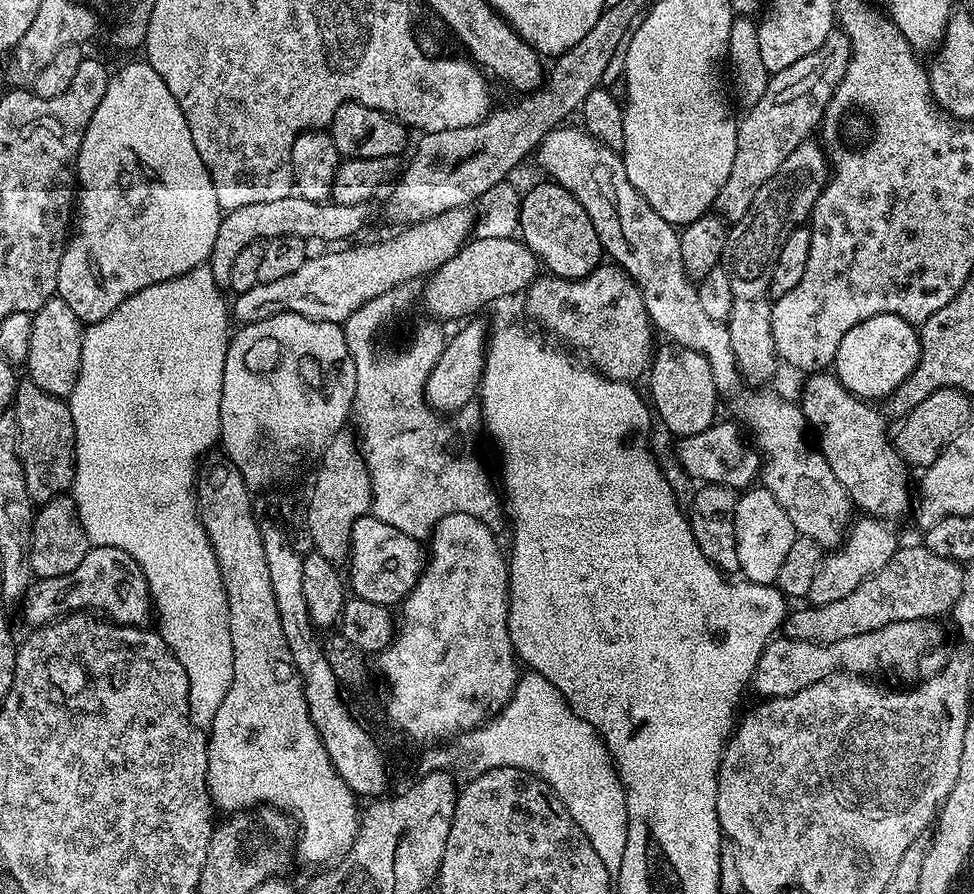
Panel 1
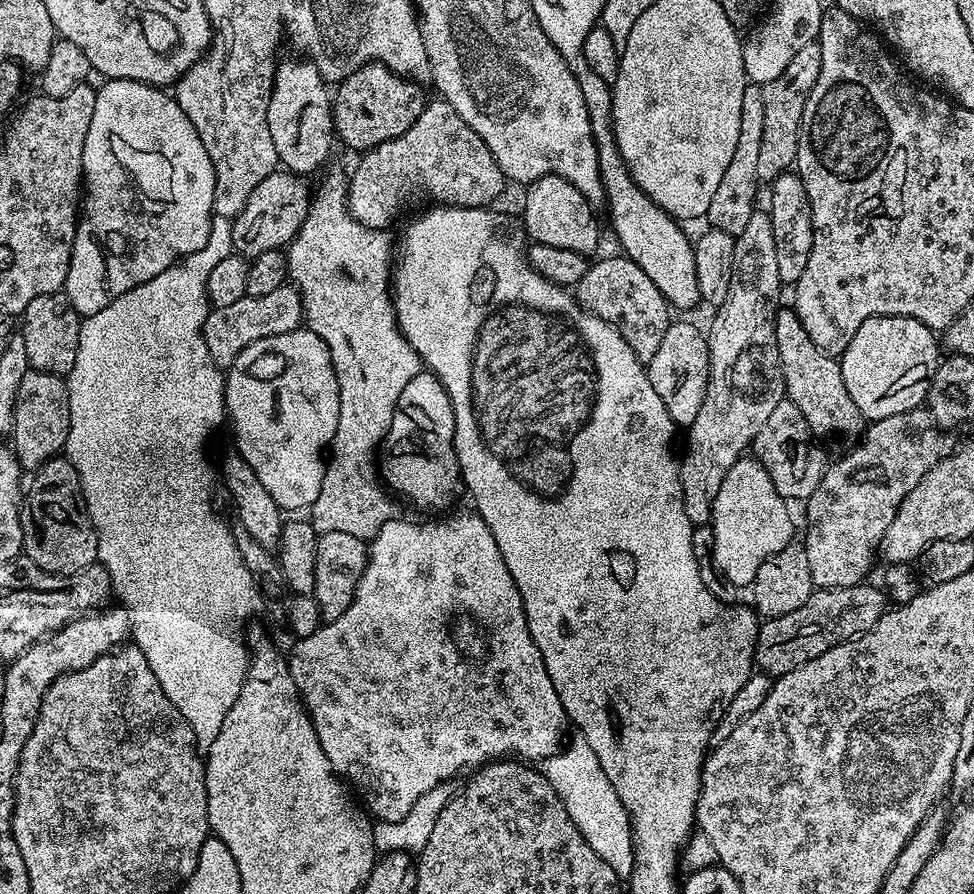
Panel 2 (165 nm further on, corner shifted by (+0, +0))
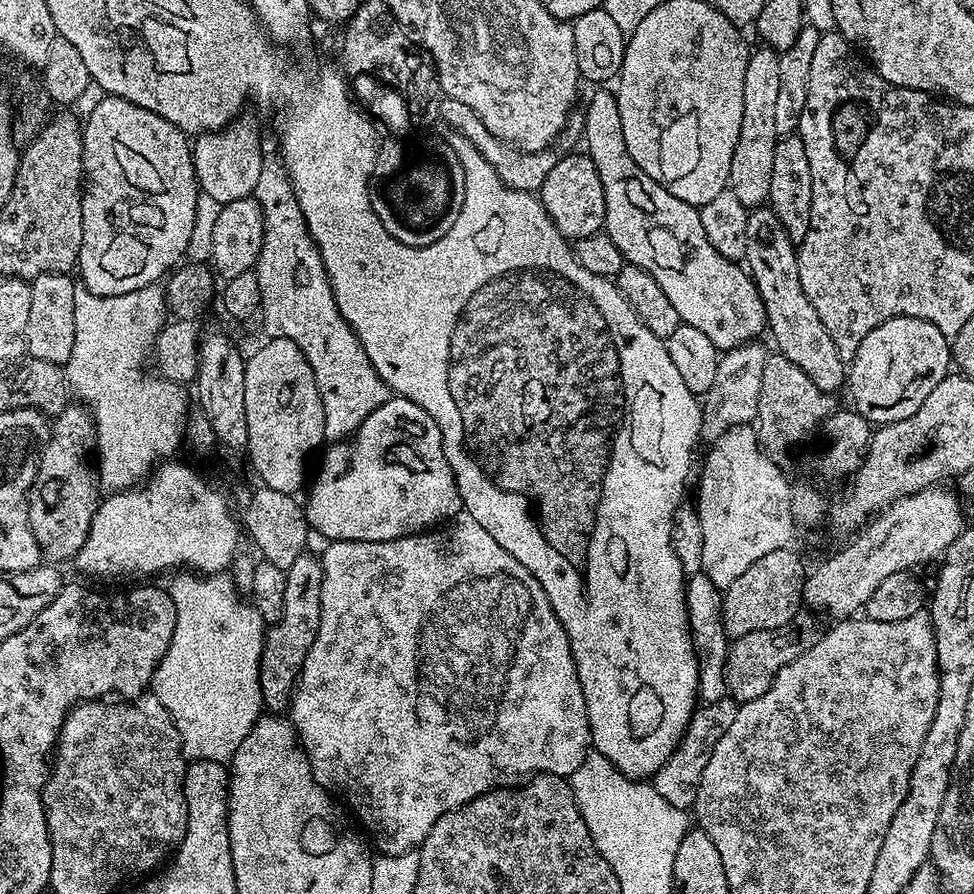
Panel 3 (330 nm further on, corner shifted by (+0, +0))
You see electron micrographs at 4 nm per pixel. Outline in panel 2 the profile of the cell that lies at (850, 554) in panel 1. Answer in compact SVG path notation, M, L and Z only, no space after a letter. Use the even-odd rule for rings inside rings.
M921 406L903 412L890 414L890 418L873 420L865 427L858 443L841 460L833 459L828 469L822 474L822 482L818 482L818 490L810 494L806 502L808 508L808 529L804 532L802 543L806 550L806 559L810 562L810 578L817 589L849 588L855 584L865 583L872 563L878 560L880 543L890 530L890 522L894 522L894 514L898 514L898 506L922 482L922 478L942 458L954 451L954 443L941 425L932 418L927 407Z

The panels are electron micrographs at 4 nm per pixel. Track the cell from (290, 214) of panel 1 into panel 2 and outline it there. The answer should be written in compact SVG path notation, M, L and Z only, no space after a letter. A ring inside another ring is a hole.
M436 98L433 104L432 101L425 103L422 114L418 114L418 122L414 122L406 134L390 142L382 142L377 148L369 148L359 159L346 184L346 203L348 212L367 228L391 229L404 203L415 196L425 196L432 200L428 202L436 206L487 208L495 205L495 200L503 194L506 185L506 177L498 162L494 162L494 154L490 154L486 142L482 142L482 138L478 138L478 134L466 126L466 122L462 122L458 110L454 110L454 106L450 106L443 98Z

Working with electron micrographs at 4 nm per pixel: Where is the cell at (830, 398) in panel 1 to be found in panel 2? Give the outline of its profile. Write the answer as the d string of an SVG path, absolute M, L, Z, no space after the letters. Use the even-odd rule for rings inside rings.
M777 307L774 330L787 399L792 400L798 410L802 410L813 436L825 441L859 441L866 421L858 406L854 406L854 398L850 398L850 393L846 391L846 382L842 382L839 359L818 350L810 334L806 334L795 307L784 307Z

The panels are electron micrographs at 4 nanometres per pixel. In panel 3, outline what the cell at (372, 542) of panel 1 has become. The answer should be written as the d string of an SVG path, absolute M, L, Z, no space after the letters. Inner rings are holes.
M305 554L294 561L284 573L286 598L282 605L282 618L267 629L264 650L260 659L260 698L263 707L272 714L289 711L296 681L300 679L304 655L310 650L322 622L322 566L314 555Z

